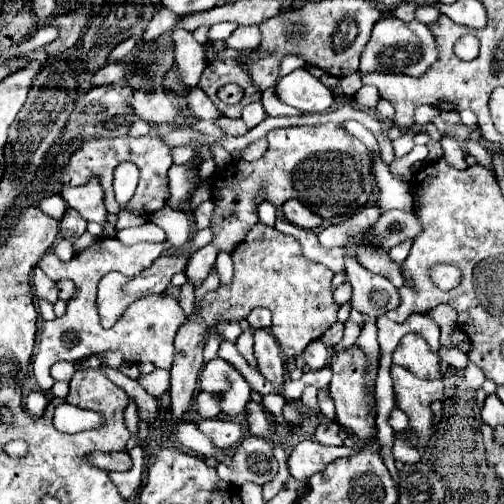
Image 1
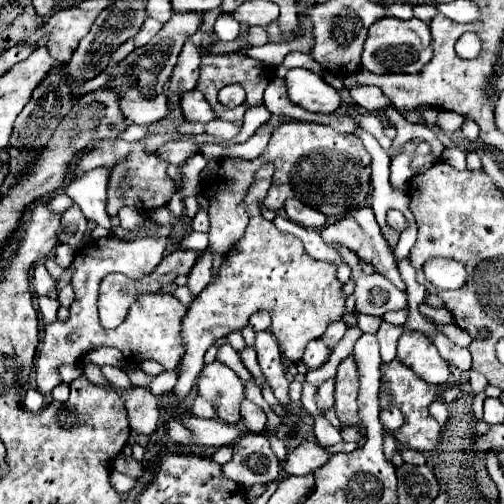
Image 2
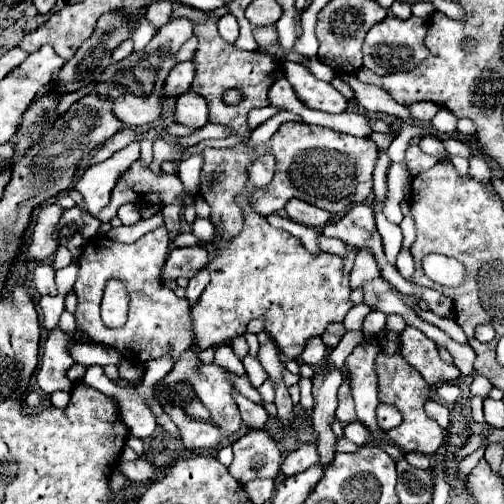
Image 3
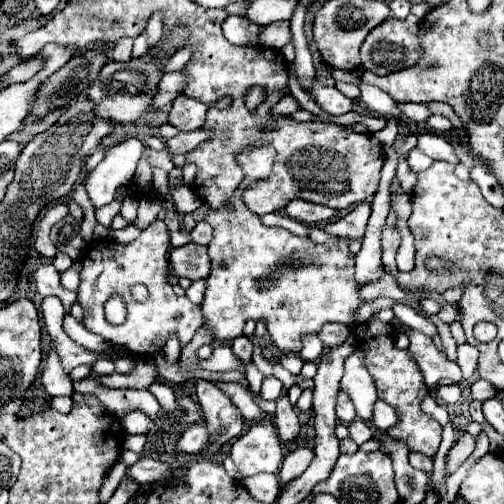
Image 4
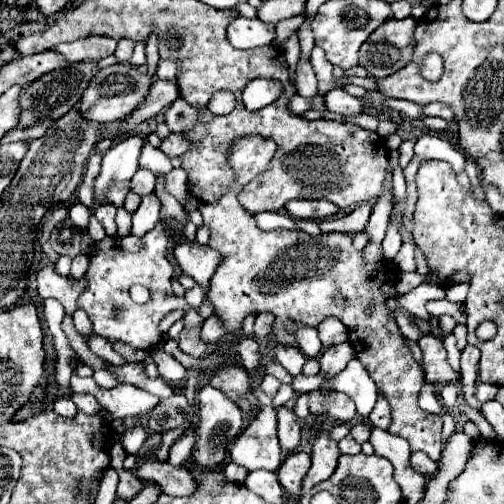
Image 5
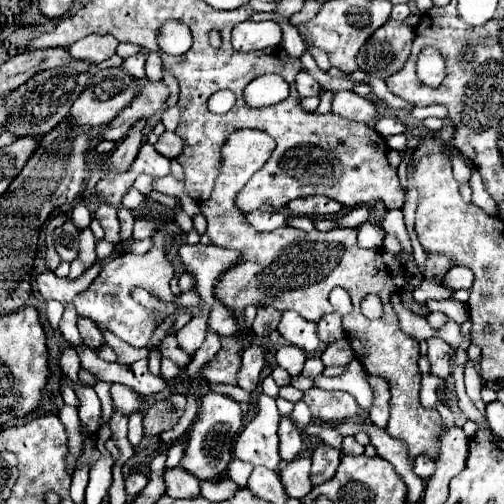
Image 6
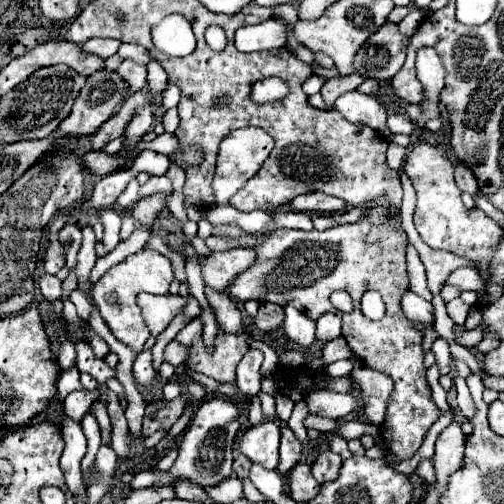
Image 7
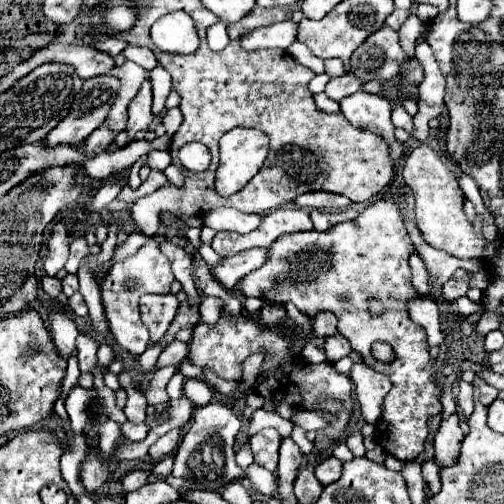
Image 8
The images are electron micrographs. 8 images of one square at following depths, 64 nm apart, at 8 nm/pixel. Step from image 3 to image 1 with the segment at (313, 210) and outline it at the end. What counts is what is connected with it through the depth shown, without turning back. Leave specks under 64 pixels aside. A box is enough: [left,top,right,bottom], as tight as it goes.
[282,200,322,230]

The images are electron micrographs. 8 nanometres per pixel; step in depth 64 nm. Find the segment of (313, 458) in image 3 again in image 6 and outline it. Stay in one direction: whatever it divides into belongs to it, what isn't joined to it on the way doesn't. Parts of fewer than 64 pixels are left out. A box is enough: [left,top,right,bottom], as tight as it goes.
[280,456,312,498]

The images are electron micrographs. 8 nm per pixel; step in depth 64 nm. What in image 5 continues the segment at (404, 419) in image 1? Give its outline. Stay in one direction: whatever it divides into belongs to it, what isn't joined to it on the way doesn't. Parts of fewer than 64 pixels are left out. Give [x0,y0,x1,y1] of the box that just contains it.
[370,396,392,430]

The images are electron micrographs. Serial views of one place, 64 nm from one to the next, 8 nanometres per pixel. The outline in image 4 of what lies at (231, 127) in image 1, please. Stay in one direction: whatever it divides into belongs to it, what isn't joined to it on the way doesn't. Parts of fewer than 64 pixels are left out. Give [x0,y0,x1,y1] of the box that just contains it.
[168,128,214,154]

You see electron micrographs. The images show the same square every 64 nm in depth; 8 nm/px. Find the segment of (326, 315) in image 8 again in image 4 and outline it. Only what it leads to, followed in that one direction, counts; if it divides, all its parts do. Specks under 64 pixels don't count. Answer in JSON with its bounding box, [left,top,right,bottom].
[318,324,350,348]

